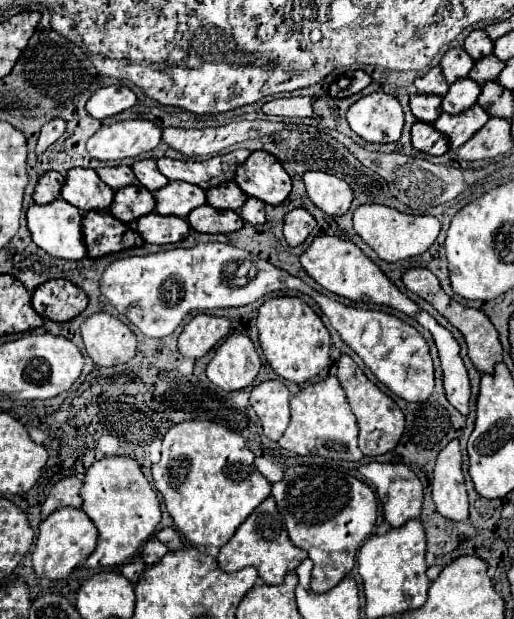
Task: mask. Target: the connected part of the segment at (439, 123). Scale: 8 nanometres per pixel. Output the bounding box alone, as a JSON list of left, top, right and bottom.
[433,104,489,150]

